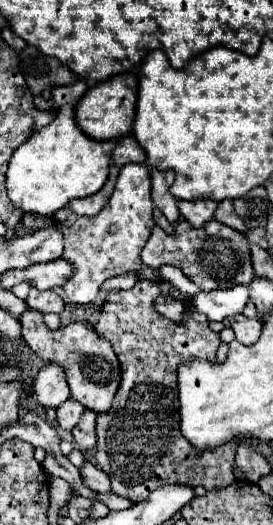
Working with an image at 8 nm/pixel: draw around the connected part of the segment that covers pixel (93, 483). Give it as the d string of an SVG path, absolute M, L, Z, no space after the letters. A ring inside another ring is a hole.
M85 461L79 471L81 471L83 483L85 483L89 489L99 489L99 493L109 493L109 491L111 491L111 487L109 487L109 477L107 477L105 471L101 471L99 467L95 467L95 465L91 465L89 461Z

